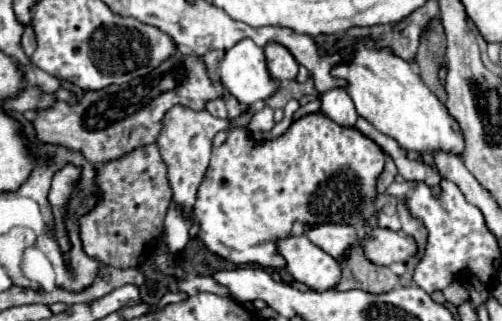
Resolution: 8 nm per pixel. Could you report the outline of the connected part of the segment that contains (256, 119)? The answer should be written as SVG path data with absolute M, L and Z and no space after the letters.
M265 106L262 110L258 111L249 123L249 130L252 132L268 132L274 126L272 118L274 118L274 110Z

